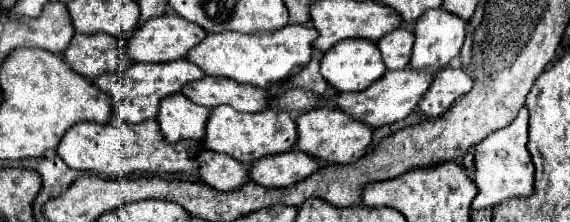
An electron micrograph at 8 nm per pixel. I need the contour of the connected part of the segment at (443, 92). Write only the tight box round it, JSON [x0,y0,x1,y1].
[420,67,472,117]

